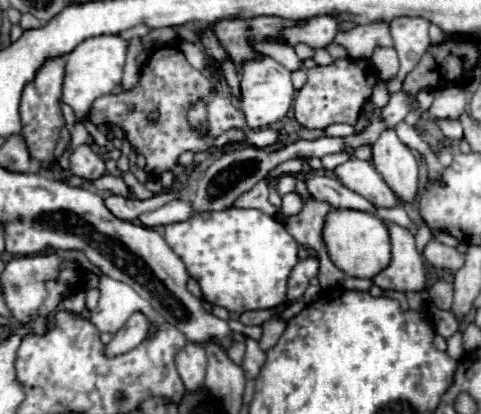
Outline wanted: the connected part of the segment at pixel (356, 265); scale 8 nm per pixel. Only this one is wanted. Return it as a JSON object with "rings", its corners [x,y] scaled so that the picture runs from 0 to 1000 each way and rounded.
{"rings":[[[690,507],[678,527],[669,565],[686,628],[723,667],[778,671],[811,638],[811,565],[802,541],[778,517],[744,507]]]}

